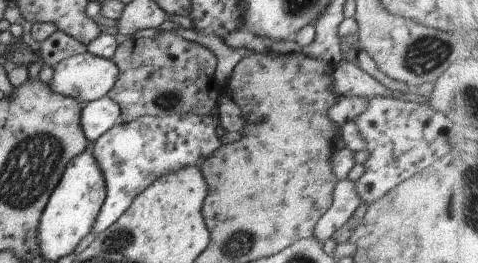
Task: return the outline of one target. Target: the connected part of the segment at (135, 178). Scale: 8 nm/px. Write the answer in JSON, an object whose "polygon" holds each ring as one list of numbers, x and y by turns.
{"polygon":[[173,112,170,115,144,115,109,127,91,143,91,154,103,174,105,198,89,233,98,233,111,226,133,198,161,175,183,166,199,167,203,164,203,160,222,145,217,136,218,125,214,115,179,115]]}

